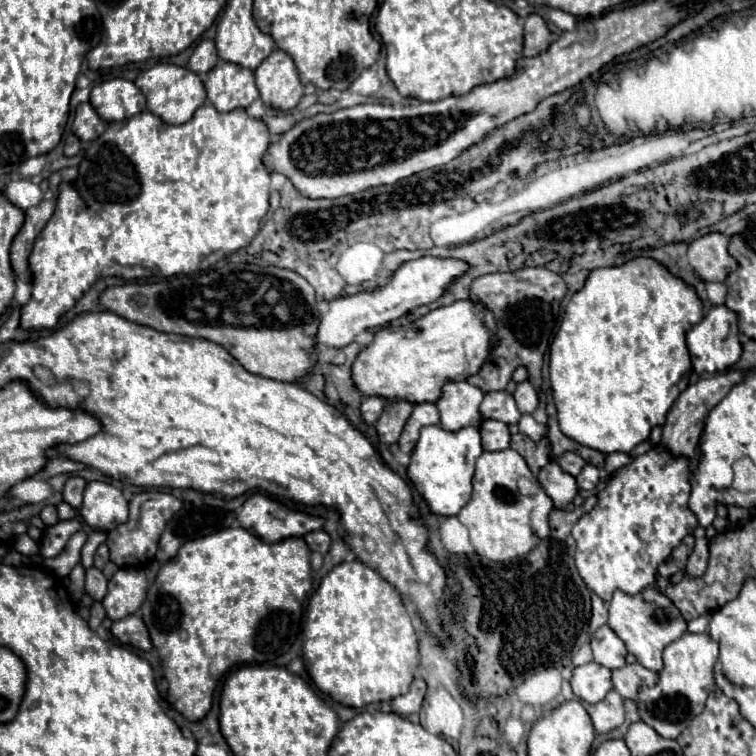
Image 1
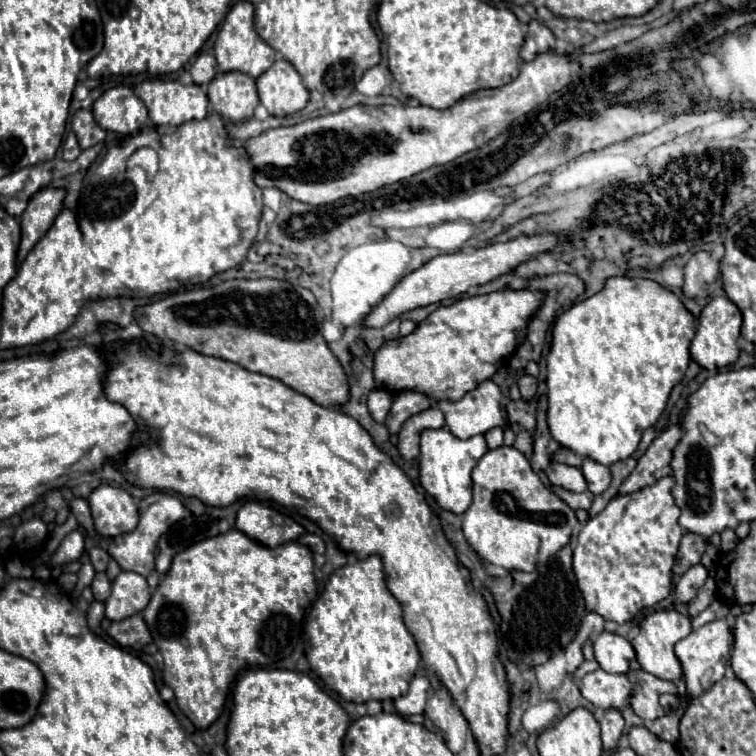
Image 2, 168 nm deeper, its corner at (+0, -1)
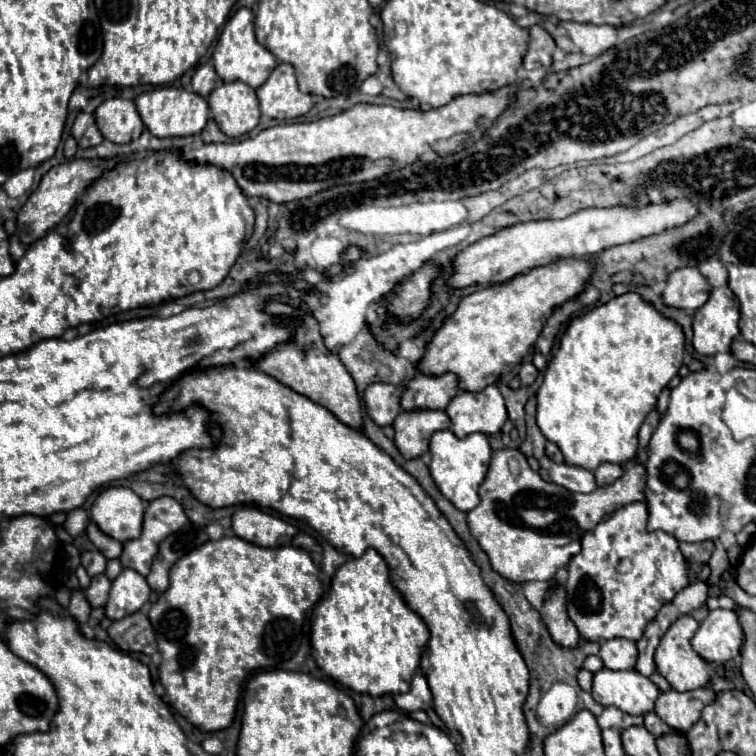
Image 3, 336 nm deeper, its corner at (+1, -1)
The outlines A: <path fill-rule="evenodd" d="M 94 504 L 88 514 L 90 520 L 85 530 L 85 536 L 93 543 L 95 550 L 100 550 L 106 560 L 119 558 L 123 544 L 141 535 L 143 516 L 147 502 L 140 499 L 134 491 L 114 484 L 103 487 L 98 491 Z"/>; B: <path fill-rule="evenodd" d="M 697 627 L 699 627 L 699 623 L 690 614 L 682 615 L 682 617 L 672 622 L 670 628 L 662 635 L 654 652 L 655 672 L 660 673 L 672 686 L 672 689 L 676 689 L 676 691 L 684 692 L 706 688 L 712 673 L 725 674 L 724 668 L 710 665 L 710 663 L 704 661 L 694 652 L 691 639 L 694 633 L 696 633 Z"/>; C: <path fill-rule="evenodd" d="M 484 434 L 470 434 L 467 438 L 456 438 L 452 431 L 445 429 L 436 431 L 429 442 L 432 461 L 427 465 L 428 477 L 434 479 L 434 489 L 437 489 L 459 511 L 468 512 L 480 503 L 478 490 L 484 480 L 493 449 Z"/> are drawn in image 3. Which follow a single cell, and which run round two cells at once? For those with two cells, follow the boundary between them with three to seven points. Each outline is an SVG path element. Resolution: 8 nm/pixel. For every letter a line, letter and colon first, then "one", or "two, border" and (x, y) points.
A: two, border (90, 520), (105, 534), (116, 538), (122, 544)
B: one
C: one

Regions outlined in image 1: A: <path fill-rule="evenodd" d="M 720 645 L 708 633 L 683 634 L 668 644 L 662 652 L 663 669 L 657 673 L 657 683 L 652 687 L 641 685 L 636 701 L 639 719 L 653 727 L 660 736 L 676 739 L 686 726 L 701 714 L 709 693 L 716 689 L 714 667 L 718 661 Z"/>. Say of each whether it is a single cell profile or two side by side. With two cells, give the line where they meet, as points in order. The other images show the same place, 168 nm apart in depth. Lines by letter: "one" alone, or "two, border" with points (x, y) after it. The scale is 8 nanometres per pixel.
A: one

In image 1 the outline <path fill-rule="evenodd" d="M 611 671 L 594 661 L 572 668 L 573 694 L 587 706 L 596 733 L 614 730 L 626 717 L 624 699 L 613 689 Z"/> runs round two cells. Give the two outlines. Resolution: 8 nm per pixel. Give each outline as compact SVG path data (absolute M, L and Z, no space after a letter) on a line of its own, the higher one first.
M594 661L582 666L573 666L573 676L570 679L573 694L585 706L600 702L609 690L613 689L611 671Z
M615 689L609 690L605 698L587 706L596 733L607 733L621 726L626 717L624 699Z

